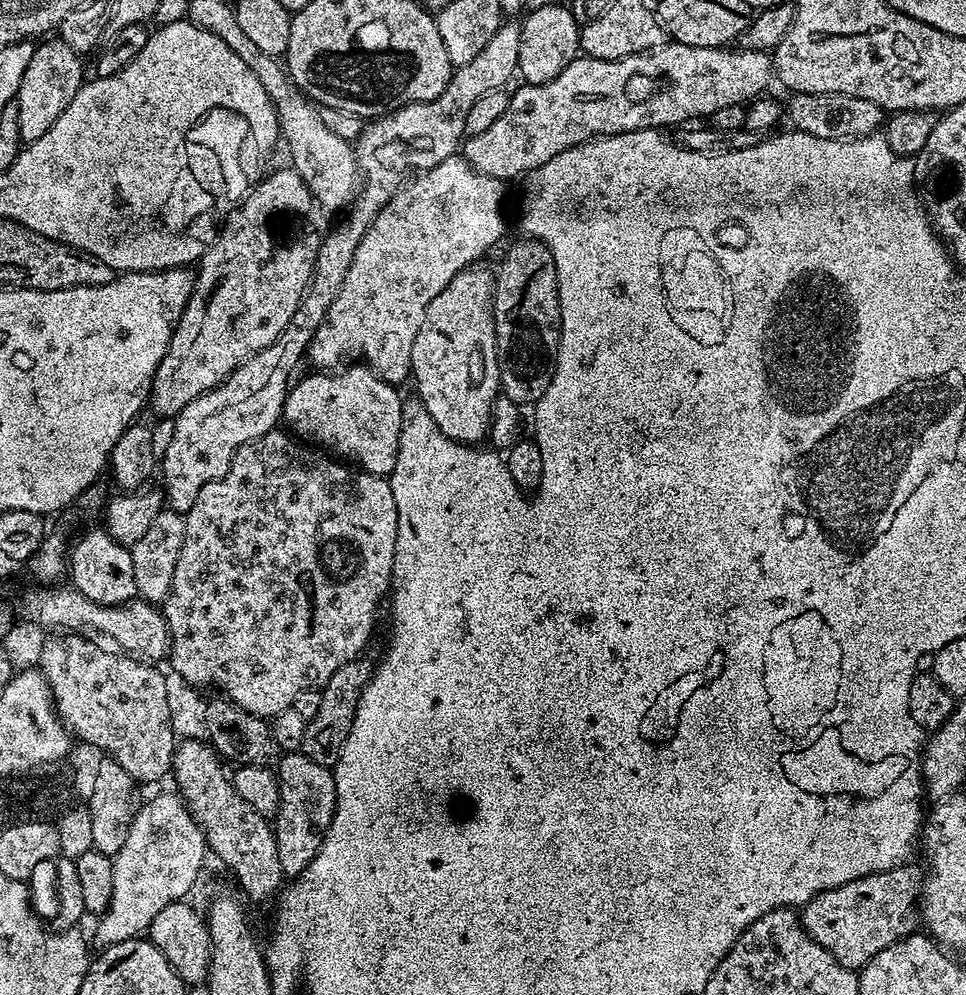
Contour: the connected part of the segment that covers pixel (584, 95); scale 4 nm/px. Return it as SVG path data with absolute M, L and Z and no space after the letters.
M665 42L661 48L650 50L642 56L627 56L626 58L618 58L617 60L599 60L598 58L590 58L583 54L577 55L575 60L570 62L570 66L566 66L566 70L562 70L562 74L558 74L558 78L554 78L545 84L524 84L515 93L509 95L506 111L502 114L502 118L497 118L492 125L485 130L483 134L474 134L467 137L462 144L462 155L467 160L469 166L476 172L481 172L484 176L490 176L495 180L503 180L511 182L515 176L530 174L536 168L541 168L546 162L550 162L550 158L554 158L558 154L562 154L562 150L570 150L570 146L578 146L587 140L594 140L597 136L613 136L619 132L633 132L639 128L659 128L668 130L671 124L673 126L684 126L689 122L696 122L699 116L711 118L718 110L722 110L726 106L734 106L735 104L747 105L749 102L757 99L765 91L764 88L768 83L773 83L774 69L772 67L772 57L767 52L755 52L749 48L743 50L735 50L731 52L731 47L723 48L703 48L702 46L686 46L675 42Z

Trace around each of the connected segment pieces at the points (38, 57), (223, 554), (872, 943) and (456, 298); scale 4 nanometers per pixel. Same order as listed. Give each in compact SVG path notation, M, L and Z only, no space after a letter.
M53 38L45 44L42 42L36 44L34 58L30 58L30 66L26 66L26 74L22 74L22 86L18 86L15 104L18 106L18 126L20 130L20 139L25 145L30 145L70 106L74 94L78 94L80 85L85 83L84 64L81 53L74 51L66 41Z
M280 431L267 432L262 434L262 438L254 438L243 444L234 454L230 470L226 470L222 478L202 486L194 506L184 513L186 538L182 542L182 554L178 554L174 586L162 605L164 621L168 623L171 671L177 672L186 682L200 690L221 688L224 691L221 693L242 706L242 710L265 718L293 707L298 694L308 689L319 689L328 679L337 675L346 662L357 659L363 653L360 651L367 646L372 636L372 623L376 620L380 599L389 595L392 586L398 534L398 506L394 506L394 490L385 477L361 472L315 447L305 446L287 431Z
M901 862L885 872L875 872L818 894L803 905L800 925L808 937L832 954L839 964L859 970L878 950L886 950L886 946L917 931L921 883L921 869L916 869L912 862Z
M469 266L464 268L452 279L446 286L446 290L442 290L442 294L438 294L438 298L434 298L434 302L430 302L430 306L426 306L426 318L422 318L422 326L418 330L418 338L414 338L414 346L412 347L412 375L411 379L416 380L416 392L420 395L420 400L424 403L423 411L430 418L434 418L434 422L440 430L451 440L457 440L460 444L471 444L473 446L481 443L489 435L489 424L492 423L492 404L497 396L501 395L500 387L500 371L498 370L498 362L496 361L496 319L494 318L494 310L492 309L492 295L496 289L493 269L480 268L481 266Z

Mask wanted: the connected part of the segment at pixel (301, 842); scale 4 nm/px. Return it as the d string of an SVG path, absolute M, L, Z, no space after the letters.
M285 753L280 759L282 760L277 764L276 771L280 781L281 800L274 817L274 829L284 876L295 878L316 857L333 820L333 814L336 813L336 778L331 769L306 758L304 753Z

